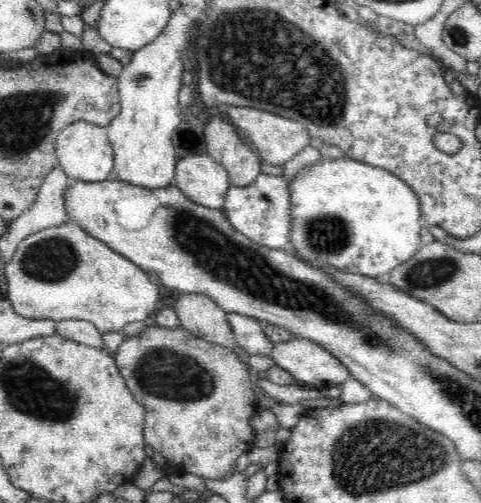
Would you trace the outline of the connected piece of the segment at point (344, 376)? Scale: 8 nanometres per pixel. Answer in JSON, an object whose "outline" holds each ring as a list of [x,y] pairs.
{"outline":[[[294,337],[275,343],[271,358],[275,365],[289,372],[298,383],[327,388],[352,378],[349,370],[333,354],[309,339]]]}

